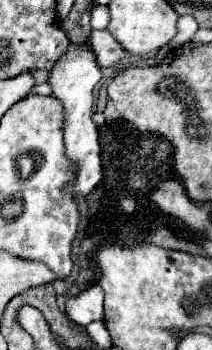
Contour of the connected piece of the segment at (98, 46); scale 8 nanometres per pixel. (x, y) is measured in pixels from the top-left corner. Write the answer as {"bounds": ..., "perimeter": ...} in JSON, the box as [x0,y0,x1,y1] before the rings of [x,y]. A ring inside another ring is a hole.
{"bounds":[90,30,128,68],"perimeter":[[[92,30],[90,46],[102,68],[108,68],[128,56],[128,52],[114,40],[114,36],[108,30]]]}

